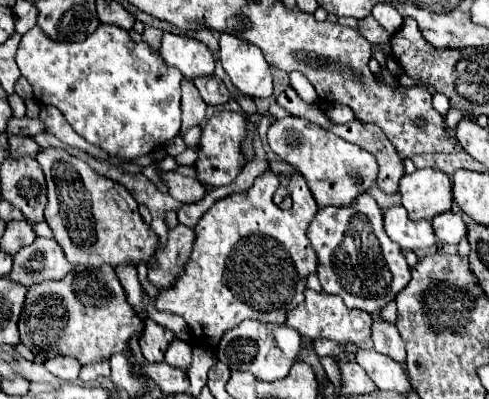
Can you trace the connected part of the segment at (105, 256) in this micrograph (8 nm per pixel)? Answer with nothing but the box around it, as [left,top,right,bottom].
[36,147,158,267]

